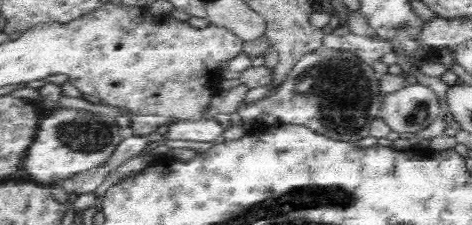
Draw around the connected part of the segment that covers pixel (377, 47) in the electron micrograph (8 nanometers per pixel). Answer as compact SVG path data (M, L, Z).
M349 33L345 36L323 34L321 44L330 49L349 51L366 62L377 62L392 47L390 39L382 39L378 35L358 35Z

